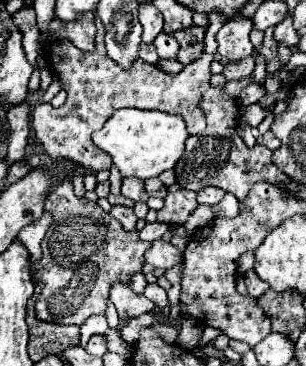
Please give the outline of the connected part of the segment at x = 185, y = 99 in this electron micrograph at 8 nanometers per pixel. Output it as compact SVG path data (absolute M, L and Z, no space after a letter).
M97 18L93 52L83 52L69 40L55 40L43 46L43 54L49 58L51 70L55 70L55 74L61 78L61 86L67 90L67 100L61 108L39 106L33 110L33 130L51 158L73 160L91 172L109 170L113 166L111 156L91 144L91 132L97 132L117 108L125 106L181 114L187 122L189 134L201 134L205 130L205 112L201 110L199 100L203 92L211 88L211 54L205 52L199 60L187 64L175 76L165 74L157 66L143 60L137 60L131 70L123 70L107 56L103 46L103 34L105 28Z

